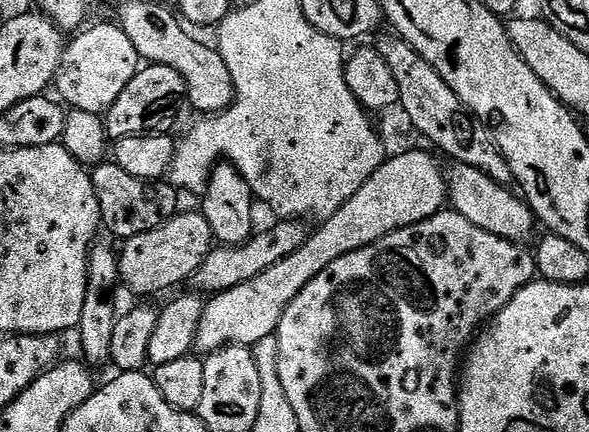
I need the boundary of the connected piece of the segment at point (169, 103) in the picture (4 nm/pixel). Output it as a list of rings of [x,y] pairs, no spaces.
[[[156,64],[146,65],[138,69],[131,84],[127,84],[123,92],[119,92],[119,100],[115,100],[115,104],[111,104],[111,108],[105,111],[103,115],[105,130],[113,140],[140,134],[163,134],[172,131],[177,105],[180,102],[184,103],[186,98],[185,81],[183,76],[179,76],[179,72],[175,72],[175,68]]]

